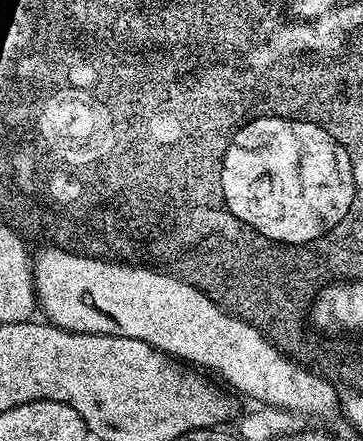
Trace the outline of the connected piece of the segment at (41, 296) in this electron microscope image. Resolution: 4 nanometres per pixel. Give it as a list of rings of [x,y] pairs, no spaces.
[[[48,245],[43,246],[35,254],[32,268],[33,290],[37,304],[41,312],[43,309],[43,316],[59,329],[68,330],[70,333],[106,334],[140,339],[141,342],[148,342],[154,349],[173,356],[179,362],[204,371],[211,369],[215,373],[215,378],[223,377],[218,379],[225,382],[231,390],[239,389],[244,396],[259,401],[259,406],[286,409],[288,412],[299,413],[305,419],[319,417],[320,420],[326,421],[337,413],[339,416],[340,397],[338,401],[338,393],[334,390],[332,382],[325,381],[318,373],[313,373],[310,370],[313,368],[272,351],[269,344],[260,339],[250,327],[230,317],[224,317],[206,297],[174,281],[166,271],[87,255],[74,255],[62,250],[56,251]]]

